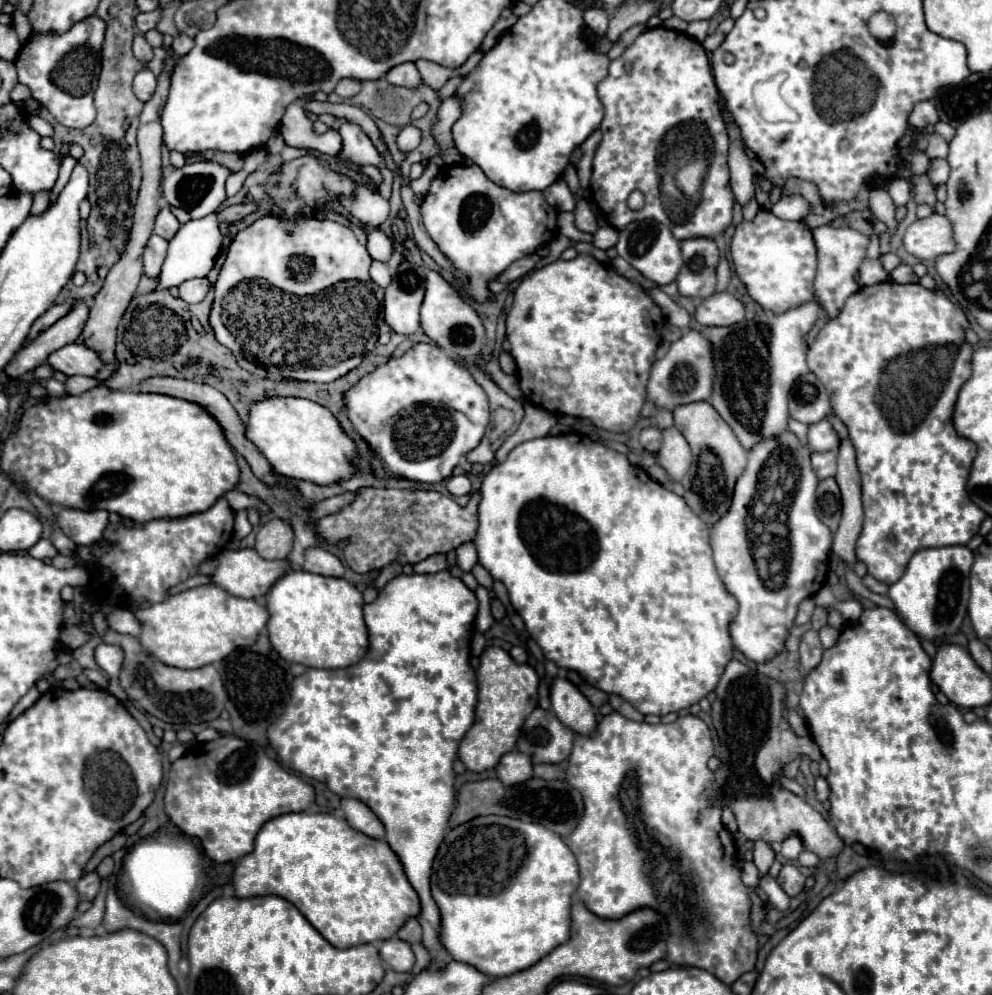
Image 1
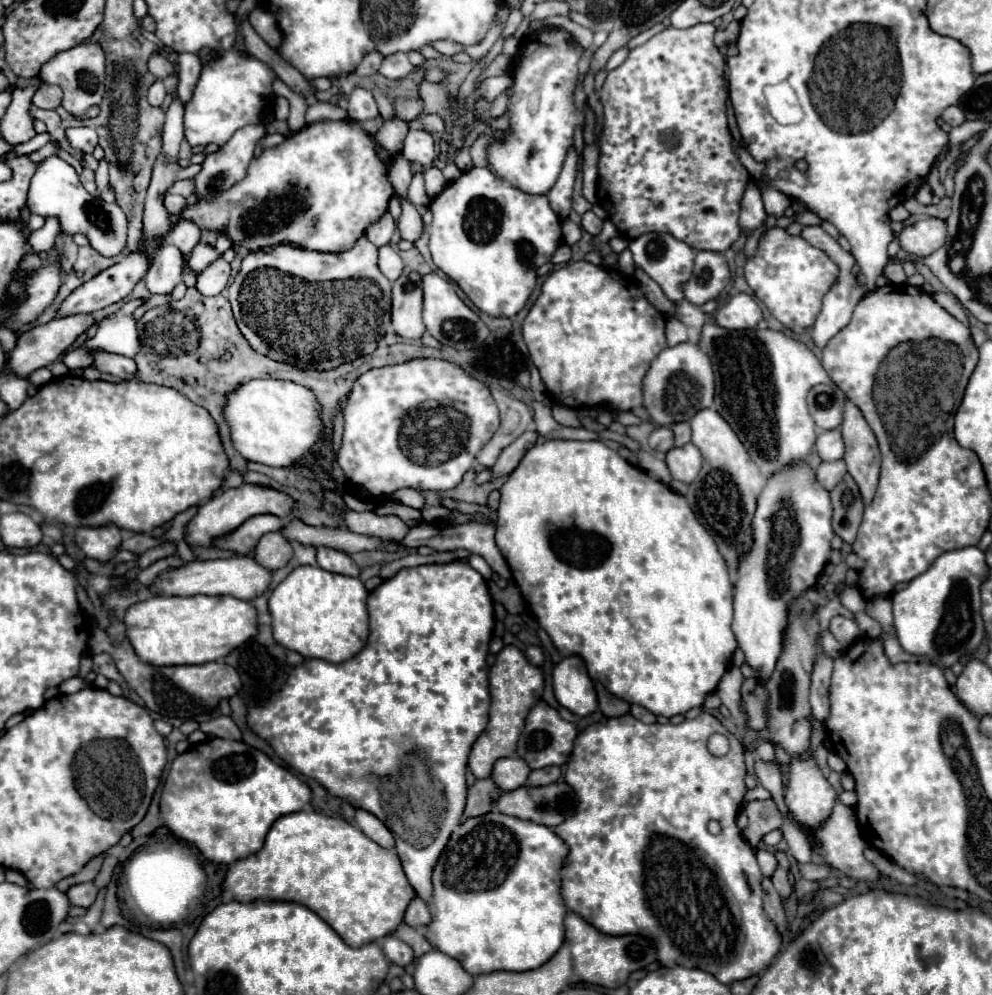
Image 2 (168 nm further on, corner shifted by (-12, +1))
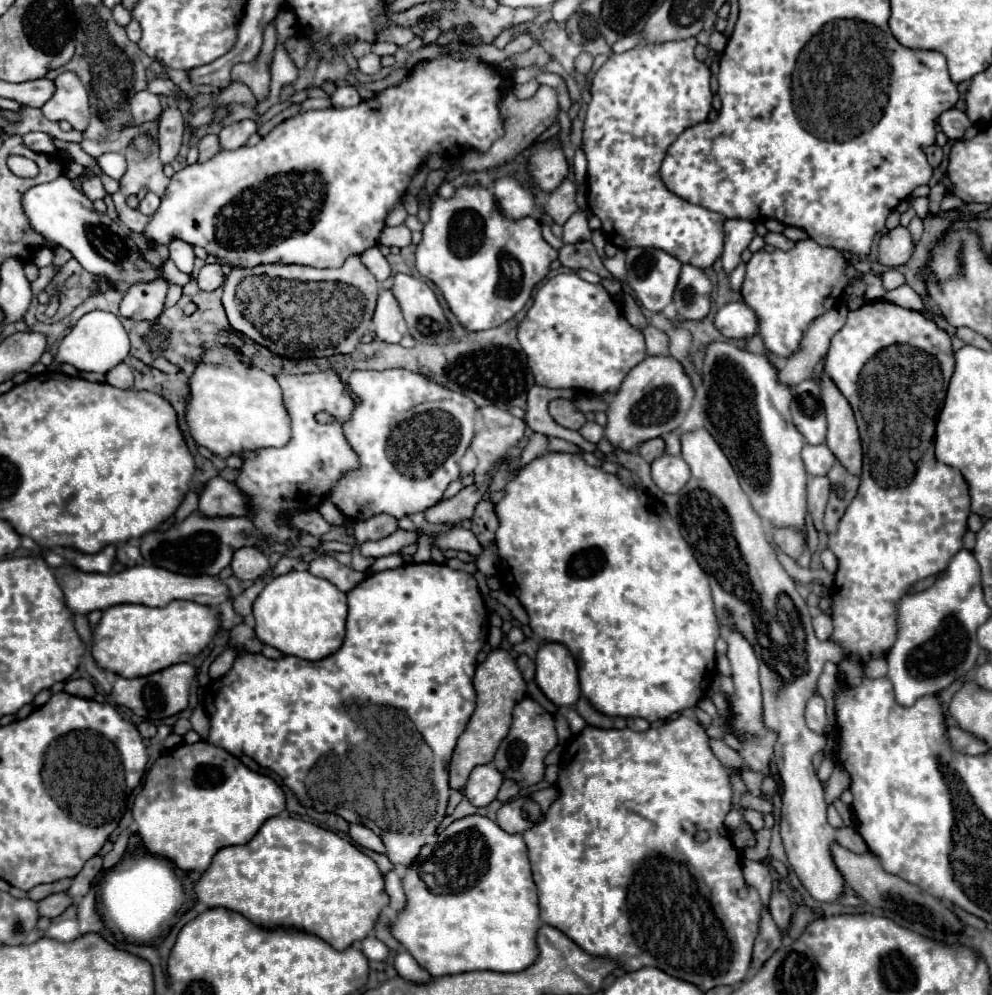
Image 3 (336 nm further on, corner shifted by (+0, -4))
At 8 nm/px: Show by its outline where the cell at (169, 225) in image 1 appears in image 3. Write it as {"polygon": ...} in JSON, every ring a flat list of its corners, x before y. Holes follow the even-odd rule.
{"polygon":[[173,240,169,244,169,254,171,254,171,260,175,262,175,266,185,272,185,274,191,274,193,270,193,260,195,260,195,254,193,254,193,246,183,242,183,240]]}

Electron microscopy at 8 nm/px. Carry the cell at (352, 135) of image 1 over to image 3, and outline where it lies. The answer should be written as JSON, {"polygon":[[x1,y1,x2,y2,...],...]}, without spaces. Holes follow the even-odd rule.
{"polygon":[[339,86,335,90,335,94,331,96,331,102,335,108,347,108,347,106,355,106,361,102,357,90,353,86]]}

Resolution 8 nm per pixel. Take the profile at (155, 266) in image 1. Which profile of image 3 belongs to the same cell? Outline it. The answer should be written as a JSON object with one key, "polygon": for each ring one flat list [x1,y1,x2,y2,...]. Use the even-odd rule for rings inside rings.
{"polygon":[[165,278,131,286,125,292,123,302,119,306,121,316,131,320,147,320,147,322,157,320,165,310,167,288,169,288,169,282,165,282]]}

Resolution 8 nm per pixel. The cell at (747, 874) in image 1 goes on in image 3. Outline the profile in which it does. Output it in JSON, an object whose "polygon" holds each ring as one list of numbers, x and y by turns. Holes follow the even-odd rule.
{"polygon":[[763,910,763,916,761,916,761,930,755,938,755,948,753,948,753,956,751,956,751,968,753,972,757,968,761,968,767,958,771,958,781,946,781,932,779,928,775,926,771,914,767,910]]}

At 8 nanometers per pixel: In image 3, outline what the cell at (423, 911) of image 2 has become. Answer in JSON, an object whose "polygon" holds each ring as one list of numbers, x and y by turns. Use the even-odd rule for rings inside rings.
{"polygon":[[395,870,385,874,385,892,389,894,389,906,393,910,403,910,405,906,405,892,401,886,401,878,395,874]]}

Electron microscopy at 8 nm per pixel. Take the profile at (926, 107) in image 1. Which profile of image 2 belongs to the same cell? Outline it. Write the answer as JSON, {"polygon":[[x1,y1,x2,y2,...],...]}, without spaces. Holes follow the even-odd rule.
{"polygon":[[947,107,947,109,943,111,941,119,943,119,945,123,949,123,951,127,955,127,955,125,961,125,961,123,965,121,965,115,963,115,963,111,961,111,959,107]]}

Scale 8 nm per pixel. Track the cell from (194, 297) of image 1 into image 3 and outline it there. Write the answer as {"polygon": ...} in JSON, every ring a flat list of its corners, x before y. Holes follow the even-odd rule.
{"polygon":[[205,264,197,276,197,284,201,290,205,292,213,292,223,284,223,272,221,272,221,264]]}

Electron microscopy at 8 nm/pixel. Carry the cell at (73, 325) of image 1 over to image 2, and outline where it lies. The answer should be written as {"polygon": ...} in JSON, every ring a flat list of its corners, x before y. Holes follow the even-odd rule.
{"polygon":[[69,315,69,317,57,317,57,319,53,319,45,325,31,327,29,331,19,335,17,345,15,345,15,349,11,351,11,357,9,357,9,369,19,377,27,377,35,369,55,363,93,323,95,323,93,315]]}

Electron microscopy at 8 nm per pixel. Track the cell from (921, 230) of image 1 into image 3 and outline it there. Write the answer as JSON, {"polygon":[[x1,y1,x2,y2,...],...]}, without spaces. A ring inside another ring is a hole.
{"polygon":[[897,226,889,230,885,236,879,240,879,252,877,252,877,262,883,266,901,266,905,264,913,254,913,242,911,234,907,228]]}

